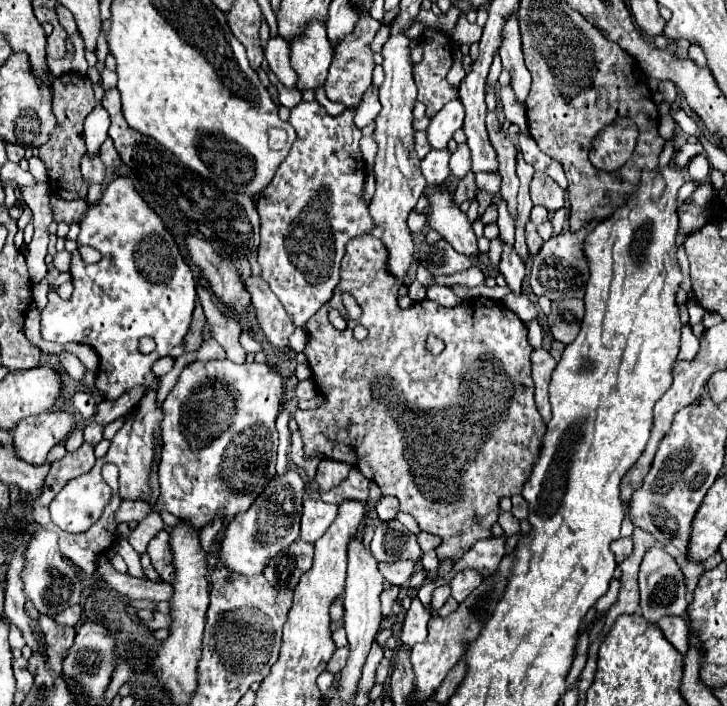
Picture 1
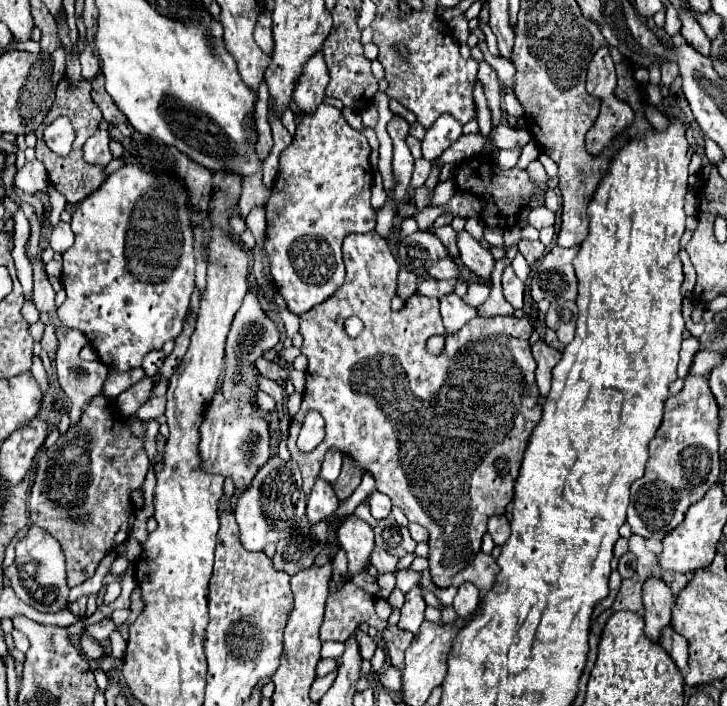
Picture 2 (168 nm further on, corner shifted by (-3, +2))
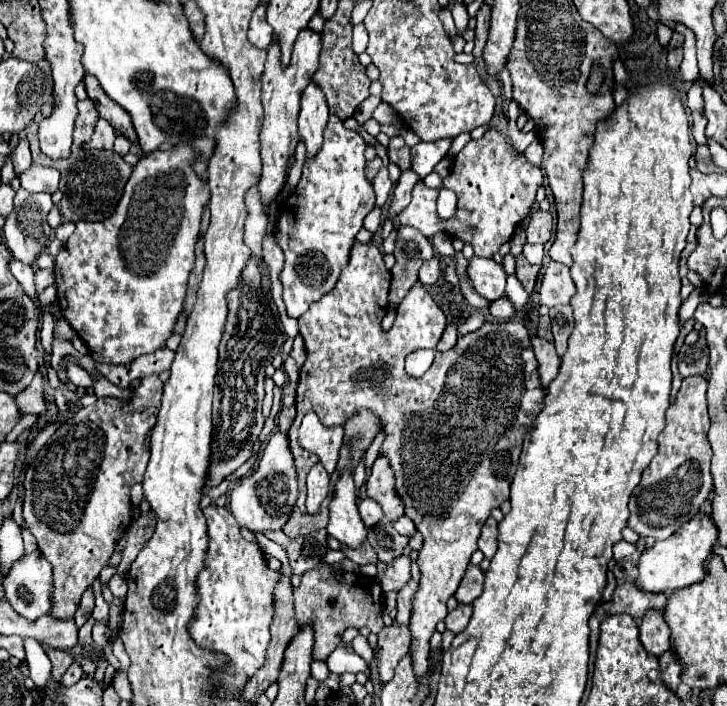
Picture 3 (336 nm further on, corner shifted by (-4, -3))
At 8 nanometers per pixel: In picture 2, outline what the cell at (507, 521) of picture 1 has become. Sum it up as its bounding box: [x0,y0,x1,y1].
[489,516,511,544]

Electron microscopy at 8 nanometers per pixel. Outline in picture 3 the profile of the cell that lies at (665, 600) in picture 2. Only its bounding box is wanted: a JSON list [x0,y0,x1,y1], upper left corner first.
[640,611,670,657]

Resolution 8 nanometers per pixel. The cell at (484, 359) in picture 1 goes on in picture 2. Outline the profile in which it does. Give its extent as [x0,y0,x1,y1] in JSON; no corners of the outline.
[287,232,541,588]

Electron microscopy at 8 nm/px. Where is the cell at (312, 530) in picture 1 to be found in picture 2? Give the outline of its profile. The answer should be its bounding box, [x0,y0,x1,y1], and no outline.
[307,478,339,524]

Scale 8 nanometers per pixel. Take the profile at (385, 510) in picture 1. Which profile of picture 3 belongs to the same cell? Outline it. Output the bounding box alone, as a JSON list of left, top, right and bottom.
[358,497,384,527]

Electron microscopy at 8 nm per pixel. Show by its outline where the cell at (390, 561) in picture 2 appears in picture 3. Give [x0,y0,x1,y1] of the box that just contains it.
[340,541,376,565]

